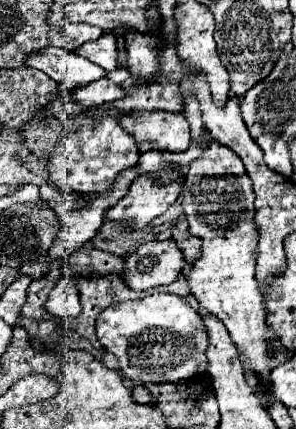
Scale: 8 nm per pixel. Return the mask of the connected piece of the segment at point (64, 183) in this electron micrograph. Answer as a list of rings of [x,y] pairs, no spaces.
[[[85,111],[79,113],[77,121],[67,129],[67,135],[59,139],[47,161],[49,181],[57,185],[59,191],[83,195],[103,193],[121,171],[137,165],[139,151],[133,137],[121,129],[119,117],[121,115],[105,115],[99,123],[91,123],[91,117]]]

